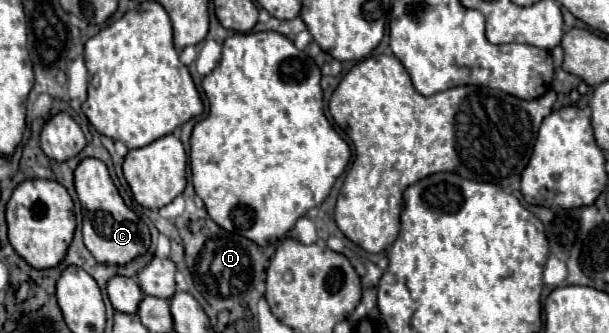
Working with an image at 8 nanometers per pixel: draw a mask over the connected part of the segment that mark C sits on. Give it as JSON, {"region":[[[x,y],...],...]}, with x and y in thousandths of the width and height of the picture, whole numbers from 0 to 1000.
{"region":[[[140,474],[126,498],[123,571],[136,625],[136,727],[159,787],[172,799],[205,799],[245,751],[248,703],[241,673],[205,619],[176,517],[176,498],[166,480]]]}

